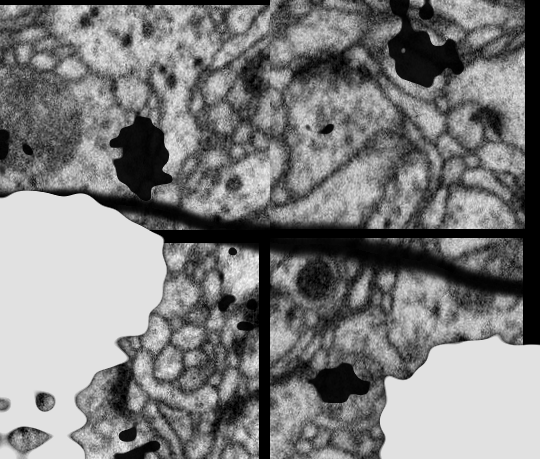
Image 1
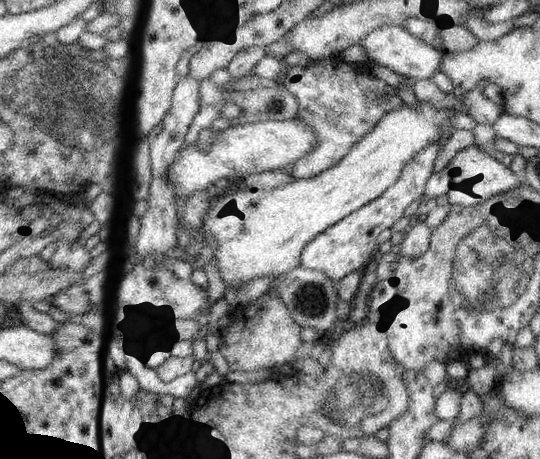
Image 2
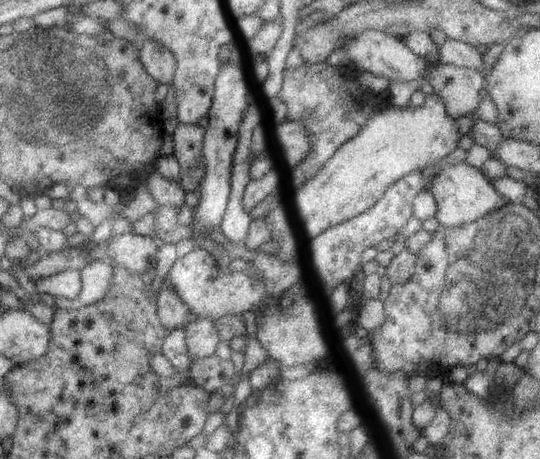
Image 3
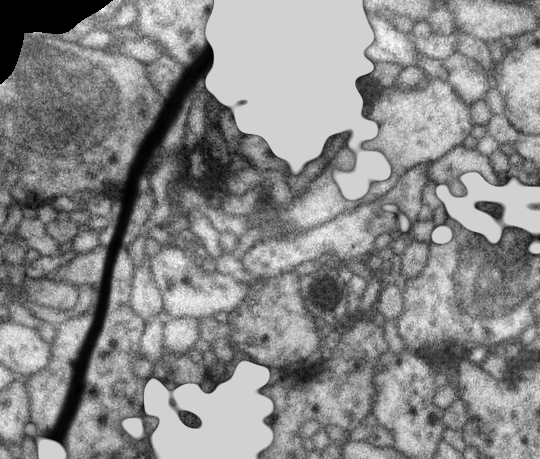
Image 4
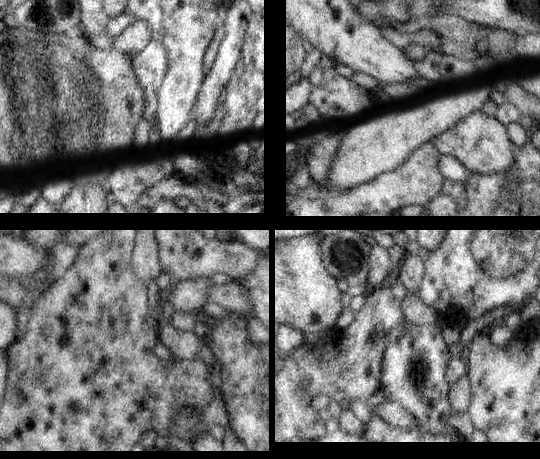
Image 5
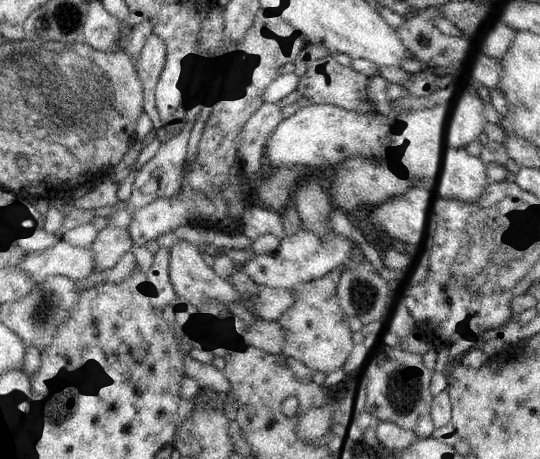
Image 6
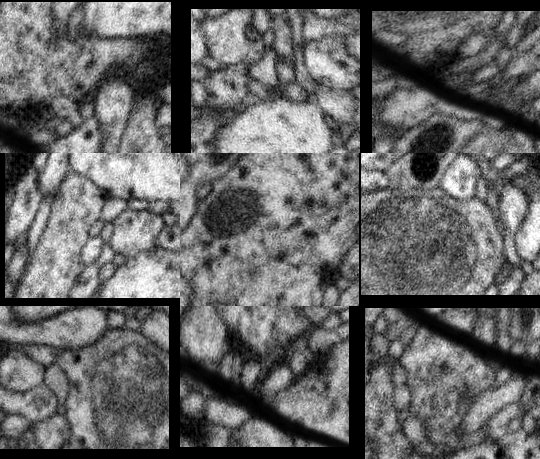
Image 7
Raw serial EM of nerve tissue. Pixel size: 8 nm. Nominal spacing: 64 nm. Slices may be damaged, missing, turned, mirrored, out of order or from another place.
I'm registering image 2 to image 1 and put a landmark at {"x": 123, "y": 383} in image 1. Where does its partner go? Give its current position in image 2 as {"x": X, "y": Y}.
{"x": 116, "y": 377}

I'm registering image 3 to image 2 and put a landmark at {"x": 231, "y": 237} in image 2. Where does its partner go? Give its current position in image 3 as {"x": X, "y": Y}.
{"x": 277, "y": 228}

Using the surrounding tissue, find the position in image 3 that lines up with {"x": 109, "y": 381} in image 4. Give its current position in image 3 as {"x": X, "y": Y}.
{"x": 140, "y": 385}

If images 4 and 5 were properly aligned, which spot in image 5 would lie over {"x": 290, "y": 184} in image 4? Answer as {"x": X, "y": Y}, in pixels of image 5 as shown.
{"x": 309, "y": 153}

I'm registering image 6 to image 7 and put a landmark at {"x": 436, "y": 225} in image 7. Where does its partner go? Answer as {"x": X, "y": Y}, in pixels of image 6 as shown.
{"x": 81, "y": 77}

